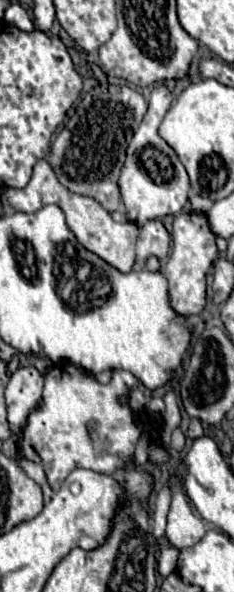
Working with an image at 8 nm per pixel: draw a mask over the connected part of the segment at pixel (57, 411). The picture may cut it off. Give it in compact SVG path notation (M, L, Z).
M58 363L52 365L48 369L48 373L44 375L46 383L44 383L44 407L40 407L38 411L30 413L28 423L24 427L22 433L22 441L20 441L20 455L26 459L34 459L40 461L44 465L46 477L50 481L52 491L58 491L60 483L66 479L66 475L76 469L76 467L84 467L84 469L92 469L96 473L112 473L116 469L120 469L122 465L126 465L130 461L130 457L134 455L134 447L136 441L140 437L140 425L138 415L132 413L124 403L120 403L120 395L124 395L130 387L138 385L138 379L128 373L128 371L114 371L110 383L100 383L94 379L92 373L72 365L72 363Z

